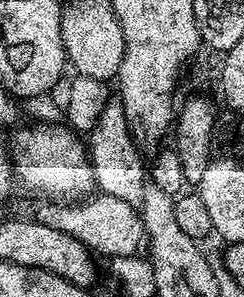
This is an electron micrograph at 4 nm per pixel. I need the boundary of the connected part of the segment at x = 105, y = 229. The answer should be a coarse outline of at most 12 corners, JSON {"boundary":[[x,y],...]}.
{"boundary":[[99,193],[82,206],[36,200],[32,218],[97,255],[147,245],[141,213]]}

